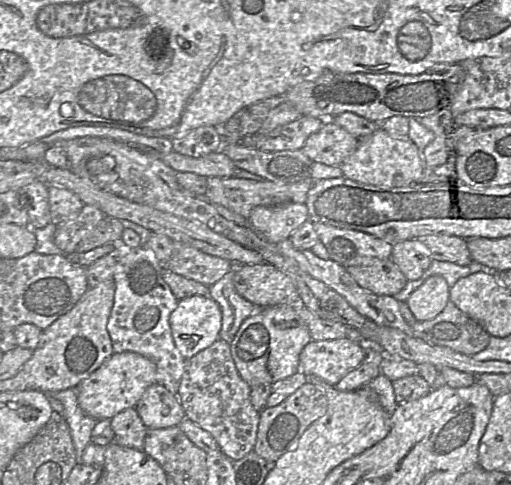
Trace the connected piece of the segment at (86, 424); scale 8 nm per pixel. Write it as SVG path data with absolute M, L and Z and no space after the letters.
M76 388L54 392L64 407L64 418L69 426L77 464L81 463L84 449L92 440L92 429L98 420L85 414L79 407Z

